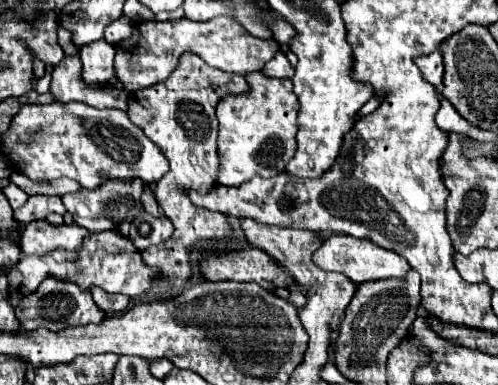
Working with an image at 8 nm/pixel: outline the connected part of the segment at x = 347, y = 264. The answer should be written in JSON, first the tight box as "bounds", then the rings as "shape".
{"bounds":[313,235,411,283],"shape":[[[331,235],[315,253],[313,263],[321,267],[323,271],[337,271],[349,277],[353,283],[365,283],[375,279],[387,279],[387,277],[403,277],[411,267],[405,259],[401,259],[397,253],[389,253],[387,249],[381,249],[379,245],[373,245],[369,239],[357,239],[351,235]]]}

